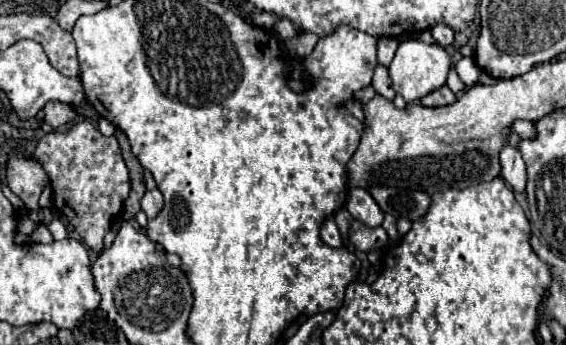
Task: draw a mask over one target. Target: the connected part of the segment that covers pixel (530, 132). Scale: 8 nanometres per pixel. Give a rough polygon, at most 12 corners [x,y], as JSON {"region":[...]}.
{"region":[[516,121],[514,131],[522,139],[534,139],[536,127],[530,121]]}

